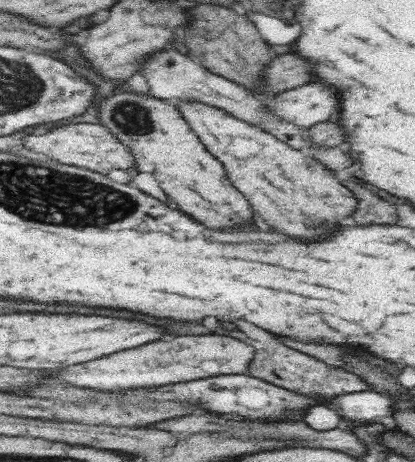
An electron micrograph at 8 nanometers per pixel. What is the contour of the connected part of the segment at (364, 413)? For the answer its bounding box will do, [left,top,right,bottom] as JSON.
[331,392,392,424]

